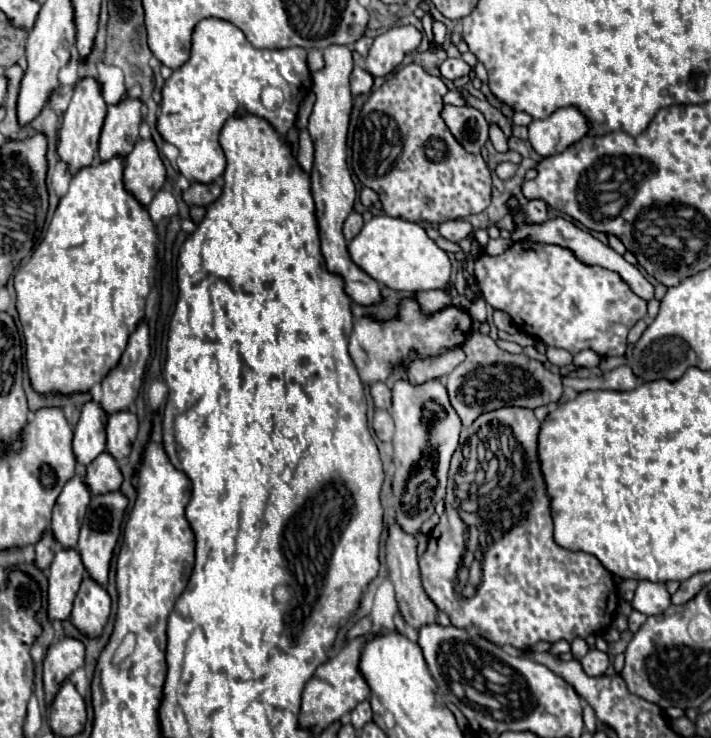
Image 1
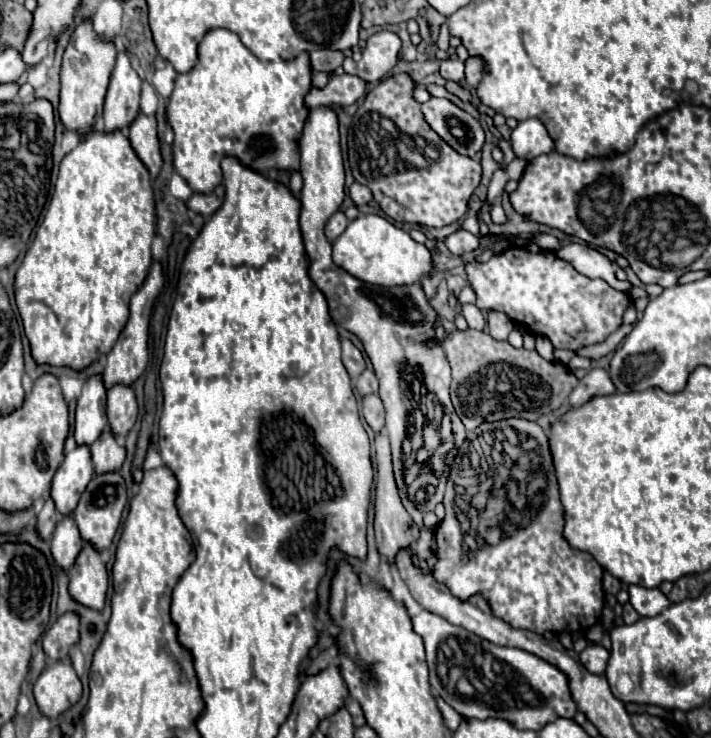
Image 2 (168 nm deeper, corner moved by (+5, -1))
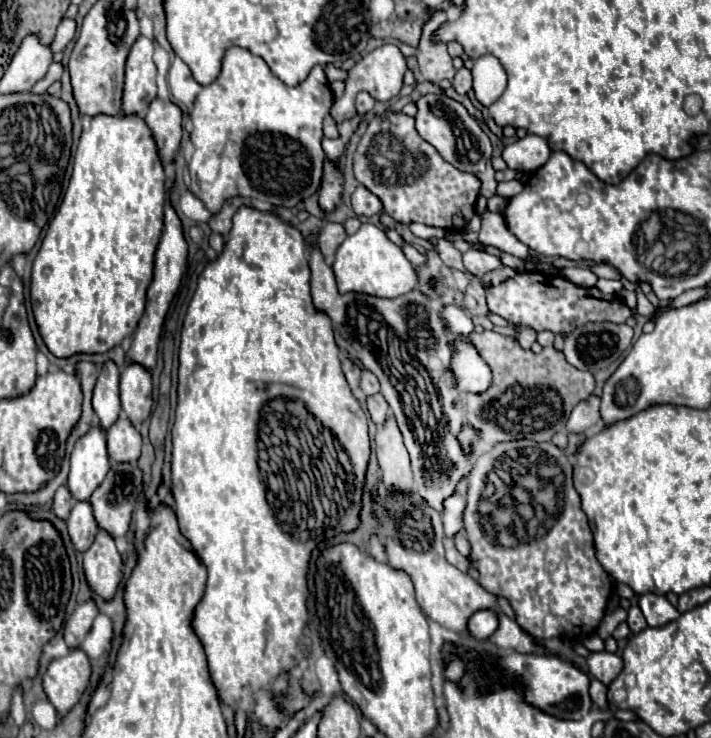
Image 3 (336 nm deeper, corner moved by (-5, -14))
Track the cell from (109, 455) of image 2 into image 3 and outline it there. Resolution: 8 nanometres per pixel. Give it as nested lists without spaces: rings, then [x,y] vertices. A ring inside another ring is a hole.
[[[124,414],[108,428],[108,454],[114,462],[138,460],[140,444],[142,444],[140,432]]]

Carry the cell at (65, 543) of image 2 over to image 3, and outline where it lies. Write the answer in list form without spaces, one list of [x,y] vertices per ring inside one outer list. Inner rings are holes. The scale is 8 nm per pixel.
[[[76,500],[66,522],[68,522],[68,534],[72,538],[74,548],[84,552],[92,544],[92,538],[96,536],[96,530],[98,530],[92,504],[88,500]]]

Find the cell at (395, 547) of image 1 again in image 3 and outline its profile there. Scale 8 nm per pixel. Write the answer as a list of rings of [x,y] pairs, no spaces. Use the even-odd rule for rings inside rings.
[[[388,416],[382,428],[378,428],[376,432],[376,456],[386,486],[400,486],[400,490],[412,490],[410,456],[402,442],[402,432],[394,416]]]

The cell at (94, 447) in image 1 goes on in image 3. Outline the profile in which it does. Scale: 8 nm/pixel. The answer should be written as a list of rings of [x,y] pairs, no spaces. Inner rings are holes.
[[[112,360],[104,362],[98,374],[98,382],[92,398],[94,410],[100,418],[100,426],[104,426],[104,430],[108,430],[108,426],[112,426],[112,422],[116,422],[116,418],[120,416],[118,380],[120,380],[118,366]]]

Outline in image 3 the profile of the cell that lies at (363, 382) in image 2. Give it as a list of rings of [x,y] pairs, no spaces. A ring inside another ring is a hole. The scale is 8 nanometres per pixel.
[[[362,370],[362,378],[360,378],[360,388],[366,396],[372,396],[380,390],[380,384],[378,384],[378,378],[370,372],[370,370]]]

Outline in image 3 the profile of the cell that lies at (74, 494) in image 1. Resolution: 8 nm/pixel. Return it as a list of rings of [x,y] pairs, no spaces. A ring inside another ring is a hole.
[[[92,424],[90,430],[76,440],[70,456],[68,488],[76,500],[90,498],[92,490],[104,480],[110,470],[110,458],[106,448],[106,430],[100,424]]]

